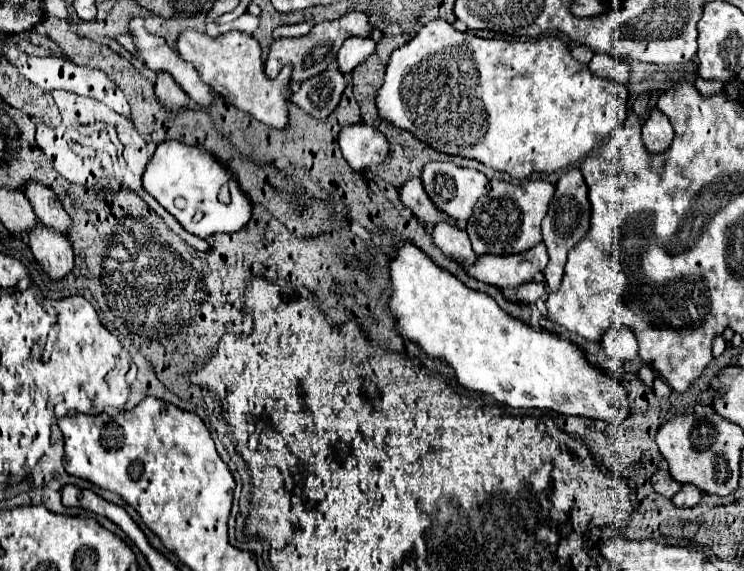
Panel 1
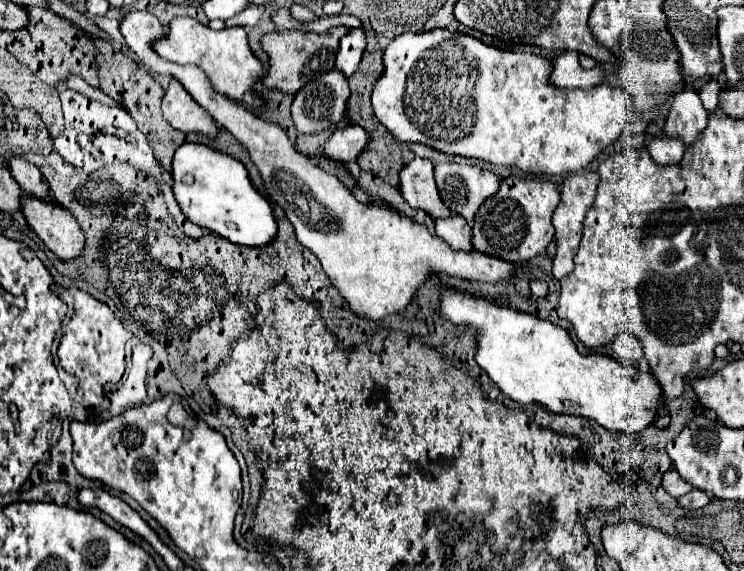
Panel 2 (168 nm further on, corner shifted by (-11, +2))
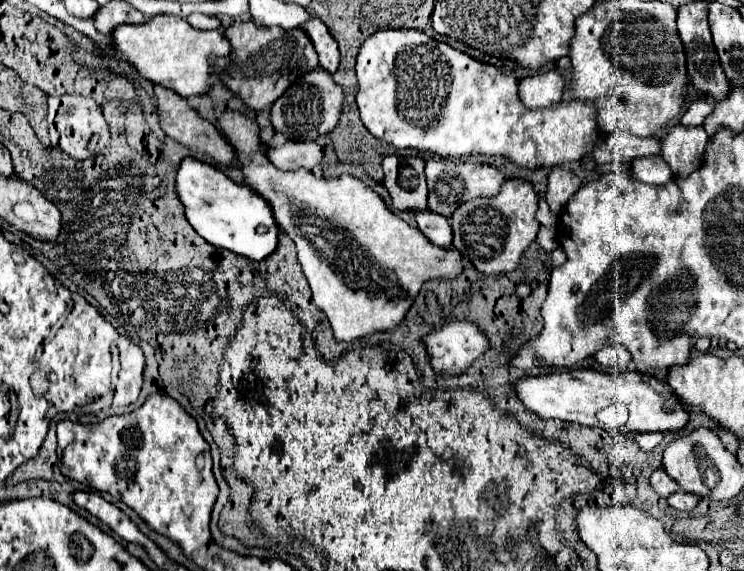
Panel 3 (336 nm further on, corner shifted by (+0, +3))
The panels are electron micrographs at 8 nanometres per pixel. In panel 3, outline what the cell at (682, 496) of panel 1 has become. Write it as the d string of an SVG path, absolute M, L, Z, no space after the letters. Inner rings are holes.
M674 492L672 496L668 496L668 504L676 510L686 510L690 512L692 508L696 508L696 504L700 502L700 496L696 494L688 494L688 492Z

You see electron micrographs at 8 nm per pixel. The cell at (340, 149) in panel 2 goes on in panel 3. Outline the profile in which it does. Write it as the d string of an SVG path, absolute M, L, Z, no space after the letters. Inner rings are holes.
M286 142L282 146L268 148L266 154L268 154L268 160L280 170L298 170L298 168L314 170L324 156L322 148L316 142L312 144Z

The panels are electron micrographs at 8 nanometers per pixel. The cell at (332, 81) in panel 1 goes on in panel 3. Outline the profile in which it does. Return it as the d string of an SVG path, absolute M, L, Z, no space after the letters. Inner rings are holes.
M316 68L308 72L302 80L292 84L284 96L280 96L272 108L270 108L270 122L276 132L284 134L288 140L294 142L310 142L318 140L324 134L330 134L338 120L340 120L340 110L342 110L344 94L342 88L332 80L330 72L324 72L322 68Z

